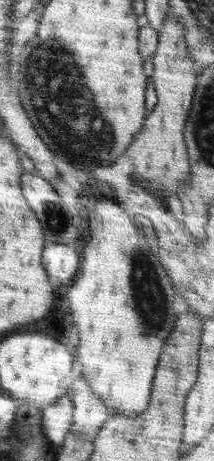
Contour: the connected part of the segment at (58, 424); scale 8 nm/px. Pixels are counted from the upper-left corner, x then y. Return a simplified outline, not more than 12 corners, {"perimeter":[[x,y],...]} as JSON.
{"perimeter":[[67,396],[42,409],[42,431],[63,444],[73,423]]}

